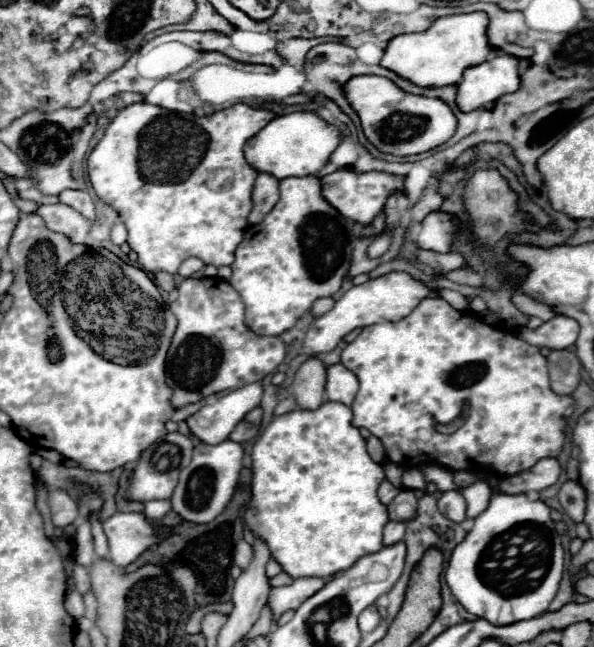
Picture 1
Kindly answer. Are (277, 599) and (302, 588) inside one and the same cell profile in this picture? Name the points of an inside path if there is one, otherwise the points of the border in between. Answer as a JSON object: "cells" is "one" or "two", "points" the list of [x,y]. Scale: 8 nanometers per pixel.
{"cells":"one","points":[[289,594]]}

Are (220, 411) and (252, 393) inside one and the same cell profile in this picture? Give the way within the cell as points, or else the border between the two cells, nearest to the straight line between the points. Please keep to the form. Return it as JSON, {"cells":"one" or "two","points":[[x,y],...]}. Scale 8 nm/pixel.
{"cells":"one","points":[[236,400]]}

